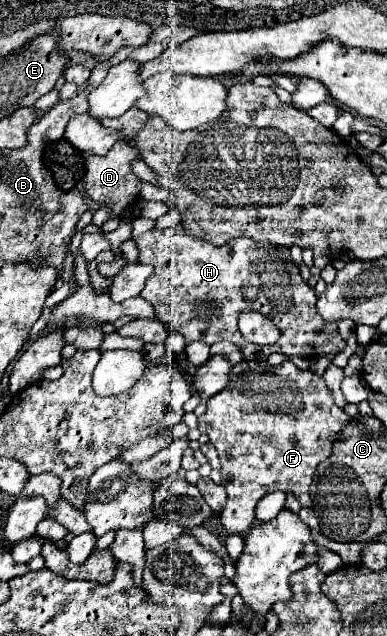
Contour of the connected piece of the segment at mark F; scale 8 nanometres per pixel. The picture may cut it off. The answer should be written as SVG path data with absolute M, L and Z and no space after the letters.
M290 359L274 367L270 367L268 363L258 363L248 369L240 365L232 367L228 387L208 399L208 409L198 419L198 429L200 433L208 435L210 443L216 447L222 463L222 473L226 477L222 481L222 487L228 493L228 501L224 511L220 513L222 527L228 533L244 535L254 523L254 507L258 499L272 491L292 491L300 499L302 506L314 511L308 488L314 471L318 463L330 455L332 441L350 421L352 417L348 417L342 409L336 407L334 393L326 387L324 377L310 369L298 369Z

